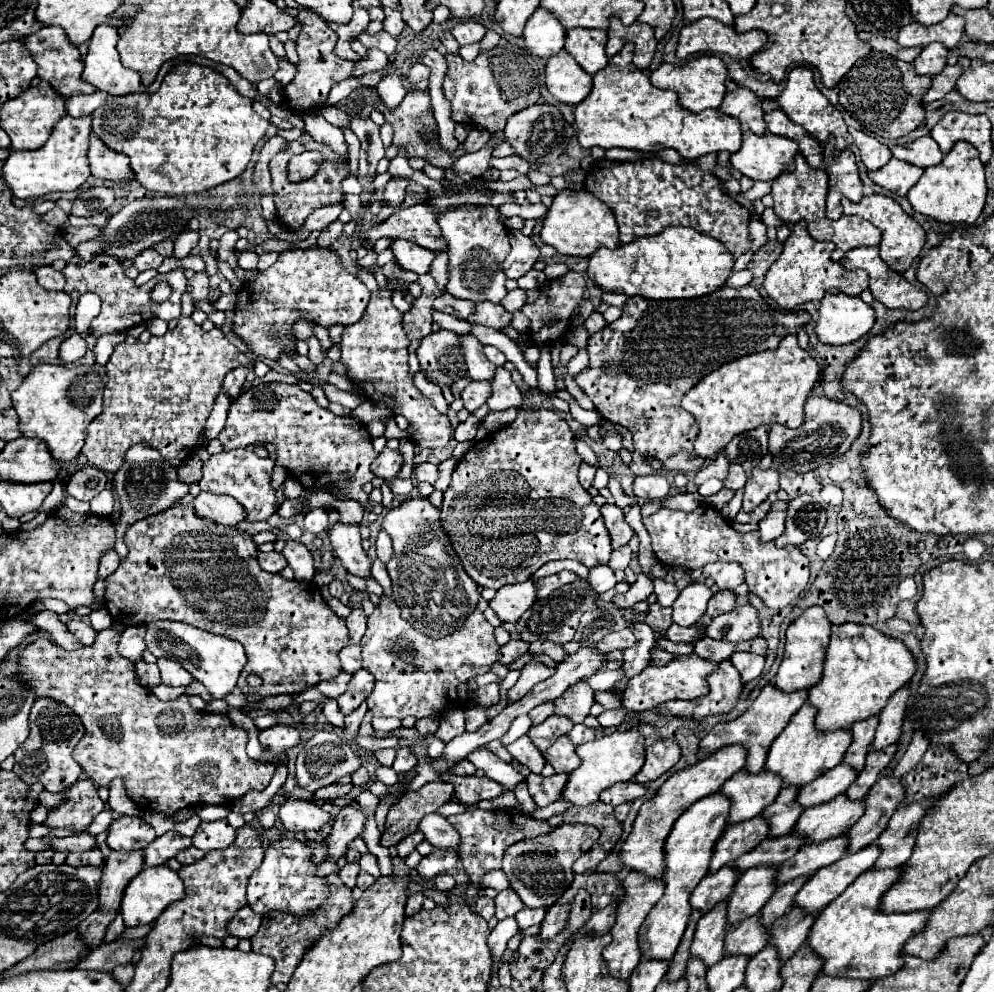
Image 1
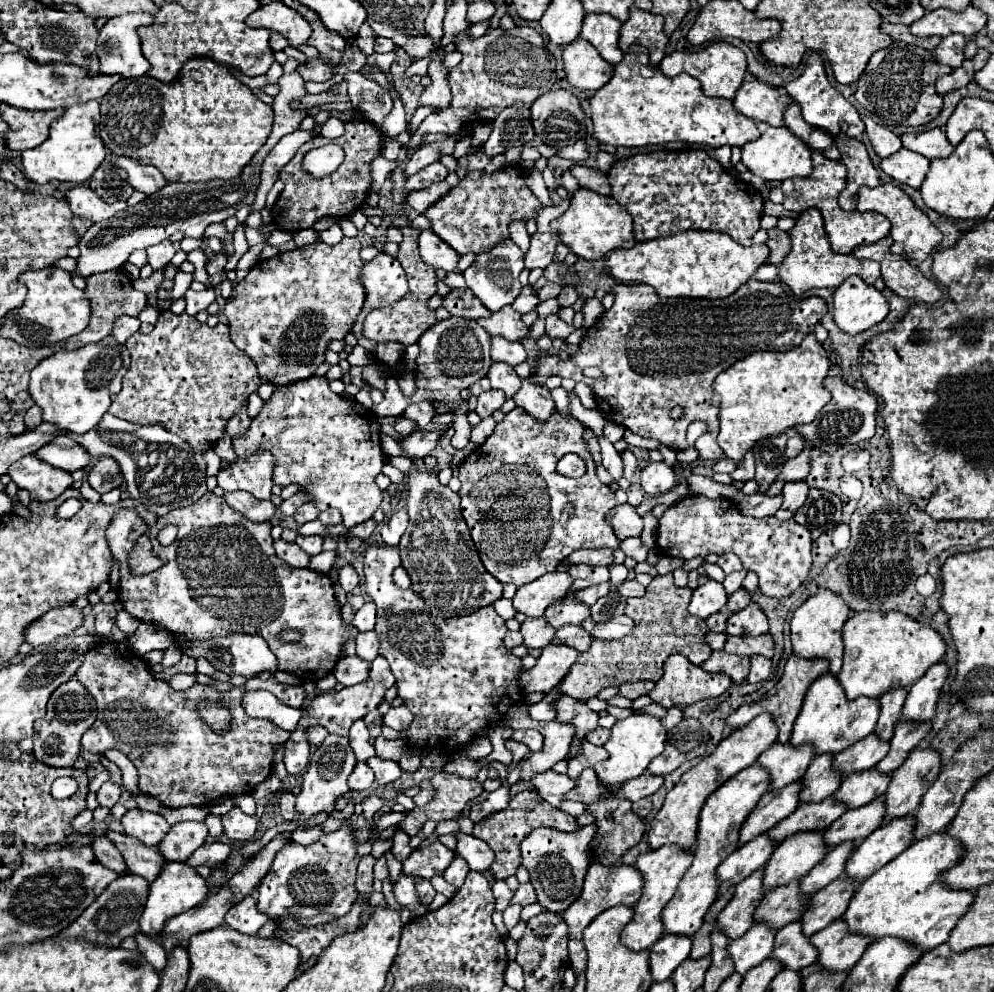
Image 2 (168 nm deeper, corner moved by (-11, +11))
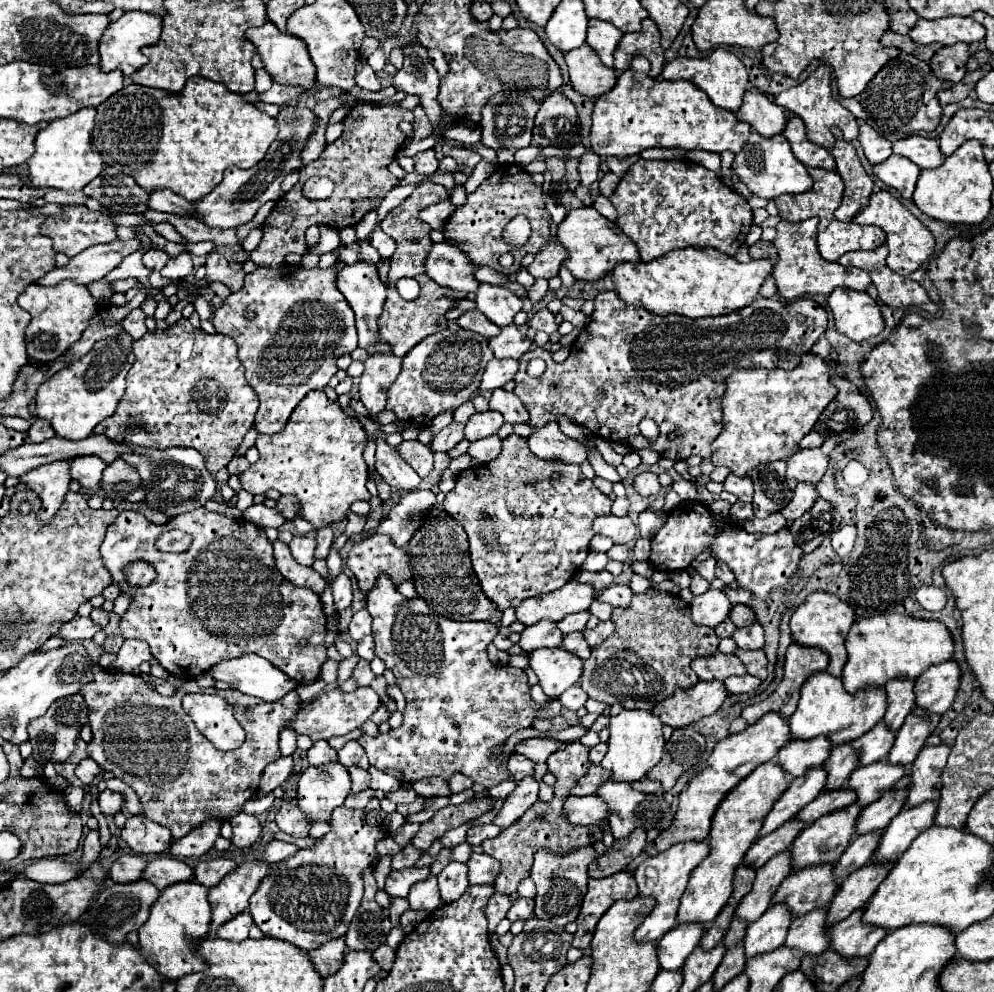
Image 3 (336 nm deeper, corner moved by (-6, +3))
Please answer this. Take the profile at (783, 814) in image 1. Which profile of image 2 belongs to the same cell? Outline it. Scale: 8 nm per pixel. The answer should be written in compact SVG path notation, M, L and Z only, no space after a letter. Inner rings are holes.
M825 753L825 757L815 757L803 777L801 801L821 801L833 795L841 785L841 779L843 777L837 773L837 769L833 769L833 755Z

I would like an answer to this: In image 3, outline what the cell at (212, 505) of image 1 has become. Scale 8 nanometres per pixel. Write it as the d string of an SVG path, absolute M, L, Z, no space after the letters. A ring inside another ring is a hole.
M254 503L244 511L244 519L252 521L254 525L266 529L266 527L274 527L278 529L286 519L276 511L276 509L268 509L264 503Z

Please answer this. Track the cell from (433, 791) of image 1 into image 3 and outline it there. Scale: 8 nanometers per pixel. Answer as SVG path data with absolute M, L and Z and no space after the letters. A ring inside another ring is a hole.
M486 797L472 799L472 801L466 801L466 803L460 803L460 805L446 805L446 807L438 809L430 821L420 825L420 831L412 837L410 843L416 849L426 851L430 847L432 839L442 837L448 829L454 829L454 827L458 827L462 823L478 819L482 813L492 809L492 805L494 803L490 799L486 799Z

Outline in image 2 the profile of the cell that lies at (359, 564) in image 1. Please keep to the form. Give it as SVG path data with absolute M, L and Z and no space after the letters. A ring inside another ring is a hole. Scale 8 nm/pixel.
M369 545L365 551L363 587L377 605L375 633L381 641L379 655L389 661L391 671L397 679L399 697L405 701L403 705L415 715L409 729L401 731L401 738L419 747L427 747L431 743L431 749L443 748L446 741L446 751L454 752L465 743L473 741L479 731L503 719L511 705L523 701L523 691L519 689L523 663L503 645L503 635L507 633L507 627L505 619L495 613L493 605L483 607L467 617L433 617L425 613L425 601L421 601L411 589L399 589L393 583L391 575L399 565L401 559L397 547L391 547L391 551L381 551L379 547Z

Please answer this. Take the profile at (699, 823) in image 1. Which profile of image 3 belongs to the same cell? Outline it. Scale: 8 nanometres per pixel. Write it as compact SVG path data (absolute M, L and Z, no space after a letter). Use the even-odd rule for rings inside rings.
M768 761L762 763L758 769L754 769L748 777L744 777L718 805L712 827L708 835L710 853L708 857L692 871L688 887L680 899L680 909L676 913L678 923L700 923L710 925L720 913L720 909L726 905L730 893L732 893L732 877L736 867L742 863L744 853L754 843L756 833L760 831L764 815L768 815L768 809L776 803L780 793L792 783L792 777L788 777L776 763Z

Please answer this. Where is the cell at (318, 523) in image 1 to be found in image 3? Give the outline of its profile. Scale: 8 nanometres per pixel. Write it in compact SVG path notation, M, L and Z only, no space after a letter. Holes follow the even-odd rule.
M320 527L320 529L316 529L316 541L318 541L316 557L318 559L326 559L328 557L328 551L330 551L330 545L334 541L332 527Z

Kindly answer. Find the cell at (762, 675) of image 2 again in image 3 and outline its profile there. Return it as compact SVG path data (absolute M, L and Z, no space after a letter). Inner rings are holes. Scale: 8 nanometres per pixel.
M742 675L742 677L728 677L724 681L728 693L750 693L750 691L756 691L760 687L762 681L758 681L754 675Z

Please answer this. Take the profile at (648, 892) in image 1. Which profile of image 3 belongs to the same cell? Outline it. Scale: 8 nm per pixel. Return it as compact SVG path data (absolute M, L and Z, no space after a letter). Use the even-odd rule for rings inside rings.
M692 841L692 843L676 843L670 849L666 849L664 853L658 853L654 857L648 857L644 863L638 865L638 869L634 871L634 879L638 883L640 889L640 897L652 897L656 901L652 913L645 919L644 923L634 931L634 941L638 943L652 943L658 941L674 925L676 925L676 909L680 905L680 893L684 893L690 871L708 855L708 843L706 841Z

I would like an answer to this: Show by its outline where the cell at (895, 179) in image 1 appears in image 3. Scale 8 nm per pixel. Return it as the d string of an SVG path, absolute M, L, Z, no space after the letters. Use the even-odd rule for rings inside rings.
M892 155L884 163L874 165L874 175L886 185L894 187L902 197L910 199L920 175L920 167L916 167L916 163L908 161L906 157Z

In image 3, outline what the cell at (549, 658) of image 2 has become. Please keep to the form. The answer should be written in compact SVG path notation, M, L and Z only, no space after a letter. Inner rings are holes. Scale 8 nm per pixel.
M562 647L536 649L528 657L530 657L530 667L540 679L538 685L550 699L558 697L568 687L580 681L584 661Z

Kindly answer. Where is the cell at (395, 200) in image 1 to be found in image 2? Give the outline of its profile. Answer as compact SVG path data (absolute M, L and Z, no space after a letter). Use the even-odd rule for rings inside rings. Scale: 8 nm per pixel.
M447 137L443 141L435 141L435 143L423 143L409 159L407 163L407 169L405 169L405 175L411 177L413 173L421 171L423 167L435 163L441 159L441 155L451 155L453 153L453 147L455 147L455 141L453 137Z

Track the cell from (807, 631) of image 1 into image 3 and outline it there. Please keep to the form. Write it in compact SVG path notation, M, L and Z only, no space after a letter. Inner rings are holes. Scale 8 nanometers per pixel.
M812 593L806 597L806 601L794 611L790 617L790 631L792 631L792 641L802 645L802 647L818 647L830 657L828 673L834 677L840 677L842 667L846 663L846 649L844 649L844 639L854 623L854 611L848 603L840 601L838 597L832 597L830 593Z

